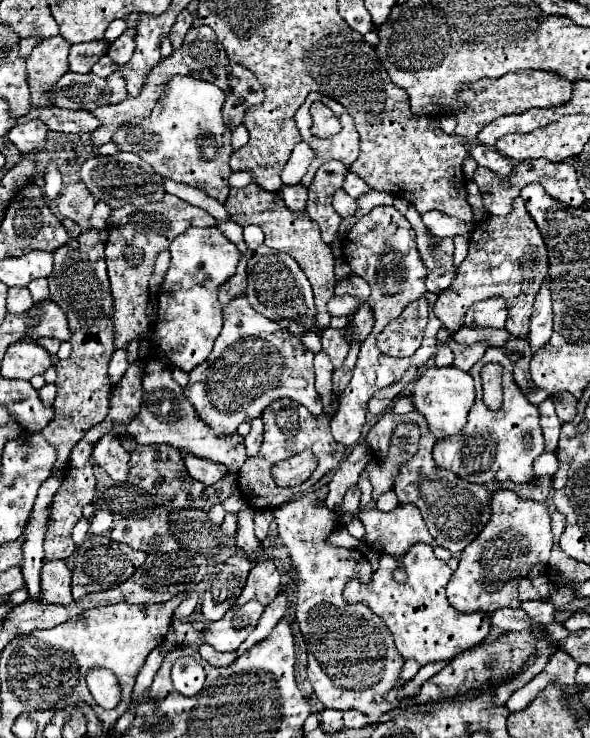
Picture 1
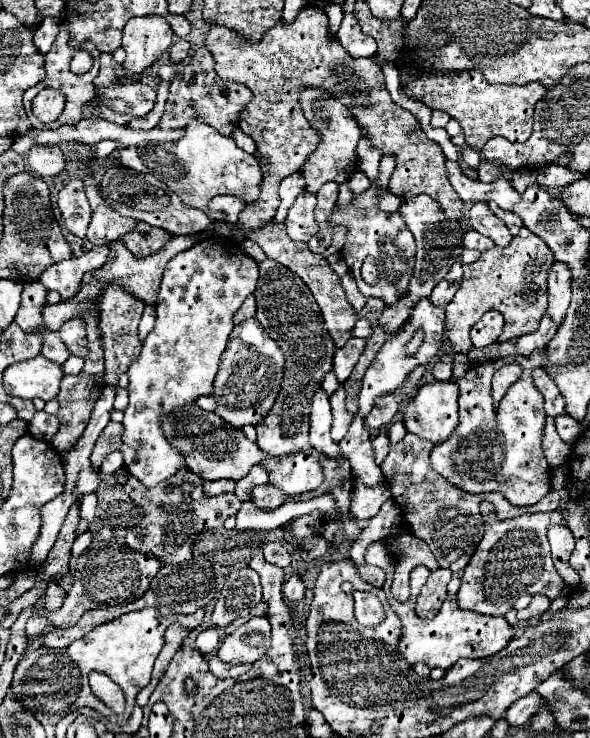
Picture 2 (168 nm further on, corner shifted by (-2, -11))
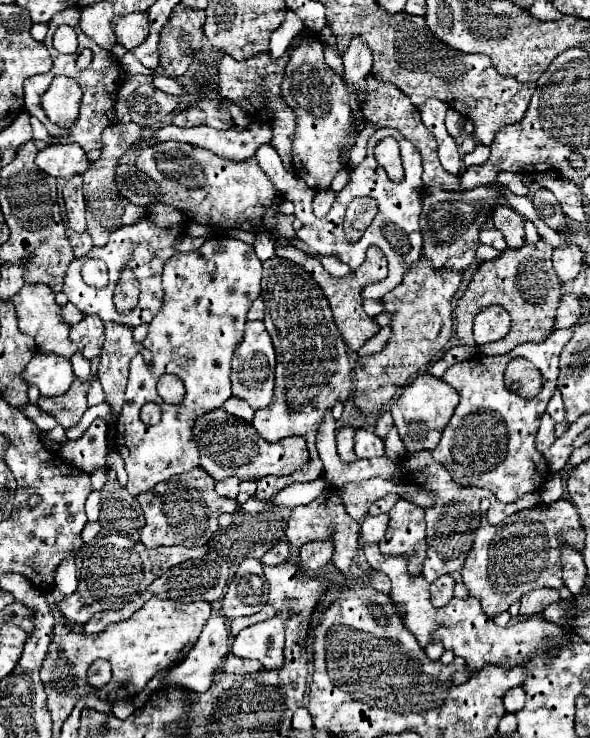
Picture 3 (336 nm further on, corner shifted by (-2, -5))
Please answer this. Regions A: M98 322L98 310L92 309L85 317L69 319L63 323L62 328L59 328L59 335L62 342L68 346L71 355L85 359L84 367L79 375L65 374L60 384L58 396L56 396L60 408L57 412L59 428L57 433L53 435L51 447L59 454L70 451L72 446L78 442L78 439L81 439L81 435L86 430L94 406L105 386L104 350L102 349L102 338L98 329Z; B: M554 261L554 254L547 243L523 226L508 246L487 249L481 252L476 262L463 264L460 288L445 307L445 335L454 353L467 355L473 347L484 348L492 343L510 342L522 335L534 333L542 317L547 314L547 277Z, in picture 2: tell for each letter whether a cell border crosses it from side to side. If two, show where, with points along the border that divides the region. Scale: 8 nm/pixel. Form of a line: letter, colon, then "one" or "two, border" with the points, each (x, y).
A: two, border (83, 317), (86, 325), (88, 350), (85, 358)
B: two, border (497, 341), (504, 319), (492, 308), (471, 327), (469, 334), (473, 346)

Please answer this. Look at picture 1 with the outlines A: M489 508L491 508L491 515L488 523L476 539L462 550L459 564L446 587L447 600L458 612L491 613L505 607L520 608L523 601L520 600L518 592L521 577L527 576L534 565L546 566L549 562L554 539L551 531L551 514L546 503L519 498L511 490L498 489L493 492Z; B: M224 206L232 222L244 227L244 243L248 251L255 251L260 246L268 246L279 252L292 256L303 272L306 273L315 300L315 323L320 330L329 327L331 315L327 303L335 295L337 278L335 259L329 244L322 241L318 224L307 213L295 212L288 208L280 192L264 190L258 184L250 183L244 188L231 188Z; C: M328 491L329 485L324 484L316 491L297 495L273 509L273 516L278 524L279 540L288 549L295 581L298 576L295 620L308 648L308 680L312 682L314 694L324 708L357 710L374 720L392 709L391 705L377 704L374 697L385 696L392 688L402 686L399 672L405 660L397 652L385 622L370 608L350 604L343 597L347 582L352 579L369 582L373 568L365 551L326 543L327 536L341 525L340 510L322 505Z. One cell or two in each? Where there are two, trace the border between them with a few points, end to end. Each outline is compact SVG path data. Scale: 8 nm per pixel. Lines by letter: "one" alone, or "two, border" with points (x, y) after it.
A: one
B: two, border (244, 227), (250, 224), (257, 225), (263, 231), (265, 244)
C: one

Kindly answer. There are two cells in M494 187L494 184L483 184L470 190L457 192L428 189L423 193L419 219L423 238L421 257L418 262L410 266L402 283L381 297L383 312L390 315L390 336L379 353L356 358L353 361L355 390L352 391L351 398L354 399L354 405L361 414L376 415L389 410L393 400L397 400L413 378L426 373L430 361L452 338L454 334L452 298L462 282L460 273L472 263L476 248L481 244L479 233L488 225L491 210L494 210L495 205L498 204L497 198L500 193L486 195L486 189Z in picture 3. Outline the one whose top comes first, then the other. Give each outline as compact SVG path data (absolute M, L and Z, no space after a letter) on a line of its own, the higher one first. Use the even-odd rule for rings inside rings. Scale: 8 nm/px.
M483 184L470 190L446 192L428 189L422 195L420 232L423 238L421 256L434 269L445 269L461 273L475 257L476 248L481 244L480 231L488 225L491 210L497 205L498 192L486 195L486 189L494 184Z
M421 256L410 266L402 283L381 297L383 312L390 315L391 332L386 345L373 353L353 361L355 390L351 398L361 414L381 414L391 408L406 386L419 374L426 373L436 353L449 343L454 334L452 298L462 279L460 273L434 269Z

